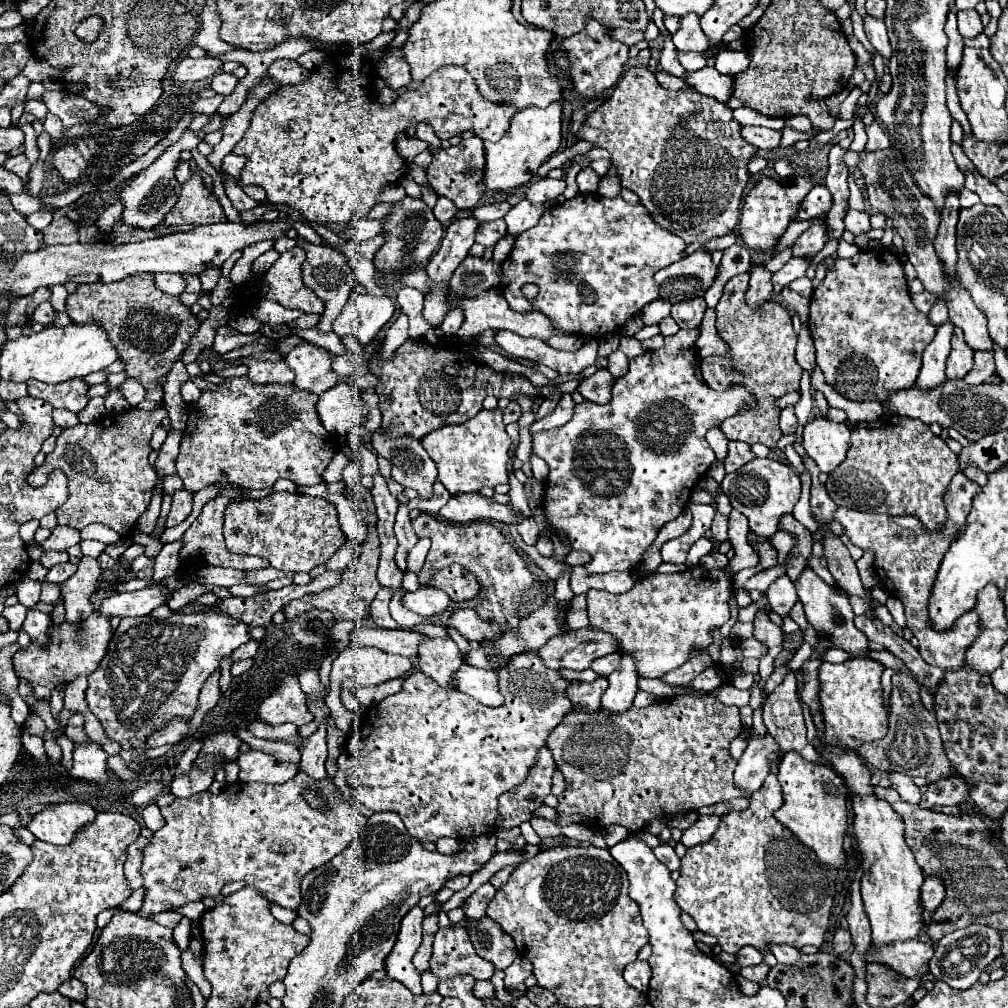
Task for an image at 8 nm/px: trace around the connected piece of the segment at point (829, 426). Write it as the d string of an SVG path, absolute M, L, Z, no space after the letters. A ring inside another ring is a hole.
M815 418L803 428L803 448L815 460L821 472L829 474L851 448L851 430L845 424L833 424L827 418Z

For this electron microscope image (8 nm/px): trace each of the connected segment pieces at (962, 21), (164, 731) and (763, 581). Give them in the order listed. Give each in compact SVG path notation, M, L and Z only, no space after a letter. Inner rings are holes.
M977 10L957 12L957 18L959 18L959 32L963 38L977 38L979 34L983 34L983 24Z
M177 720L173 724L169 724L169 728L161 728L161 732L155 732L149 740L147 746L149 748L159 748L165 744L177 744L185 738L189 724L185 724L185 720Z
M785 564L785 566L773 566L773 568L769 568L769 570L763 570L763 572L755 574L753 578L749 578L749 580L743 584L743 588L745 588L745 590L767 592L769 584L771 584L773 580L777 580L777 576L781 576L785 570L787 570L787 564Z

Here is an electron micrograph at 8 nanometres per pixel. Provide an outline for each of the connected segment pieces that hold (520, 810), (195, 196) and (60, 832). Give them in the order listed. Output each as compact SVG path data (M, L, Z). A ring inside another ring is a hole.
M541 748L537 756L537 768L527 776L525 784L505 792L499 800L499 816L497 828L511 830L521 822L531 820L533 810L543 804L543 798L551 792L551 776L555 772L555 762L549 748Z
M191 174L191 180L183 184L183 192L177 198L175 206L165 214L157 232L187 232L201 224L217 224L227 222L221 204L203 184L199 174ZM175 228L175 230L171 230Z
M61 802L39 814L27 826L37 840L67 846L75 834L95 820L95 810L81 802Z

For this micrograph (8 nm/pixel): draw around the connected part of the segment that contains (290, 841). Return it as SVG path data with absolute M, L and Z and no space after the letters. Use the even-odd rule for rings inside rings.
M299 772L293 780L273 786L261 782L237 782L227 786L221 794L213 796L209 792L201 792L189 798L175 798L173 804L161 810L165 818L165 826L157 830L149 838L149 846L143 848L143 864L141 874L145 878L145 902L137 912L143 918L151 914L165 912L171 906L183 906L187 902L199 902L203 896L219 896L221 888L229 882L243 880L247 886L257 886L263 896L269 896L271 902L297 910L301 904L301 880L315 868L329 862L333 856L343 852L367 824L367 816L359 810L355 802L343 800L337 786L331 778L315 780L305 772ZM303 786L323 786L323 796L327 800L327 812L317 812L309 808L303 800Z

